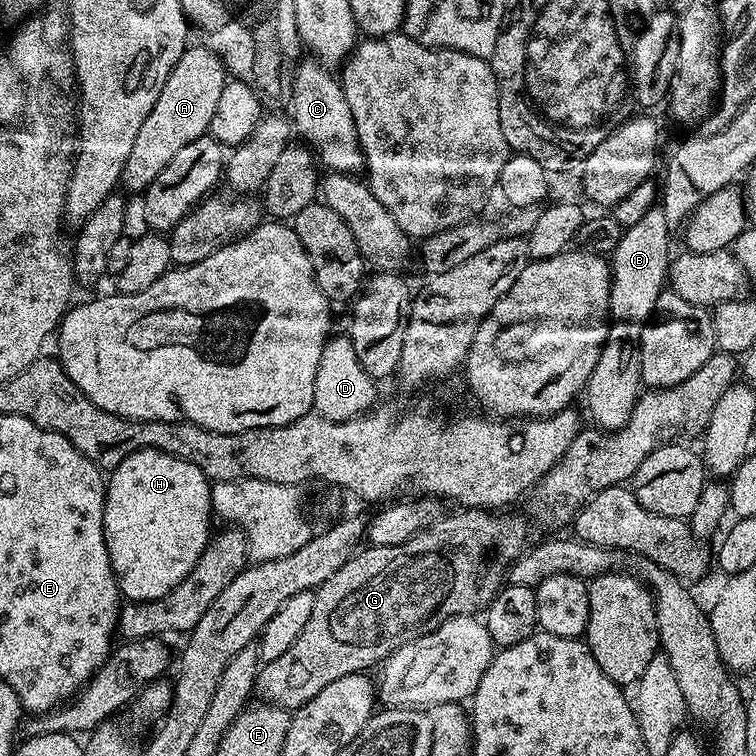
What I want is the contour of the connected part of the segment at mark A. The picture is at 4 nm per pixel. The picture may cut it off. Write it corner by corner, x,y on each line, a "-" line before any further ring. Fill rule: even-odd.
189,46
178,58
174,70
170,70
170,78
166,78
166,86
162,86
162,94
158,94
158,102
154,102
154,110
146,114
146,122
138,130
138,138
134,138
134,146
130,150
130,158
126,158
123,187
128,187
136,194
143,193
162,170
190,142
205,135
212,127
214,110
218,106
218,98
222,98
222,86
226,79
226,69
220,55
212,52
207,46

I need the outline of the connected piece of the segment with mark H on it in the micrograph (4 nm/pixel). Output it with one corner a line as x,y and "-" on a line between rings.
143,448
111,469
104,494
104,541
121,597
135,602
157,600
170,594
170,590
174,590
174,586
178,586
199,562
213,531
212,520
212,484
198,466
153,448

